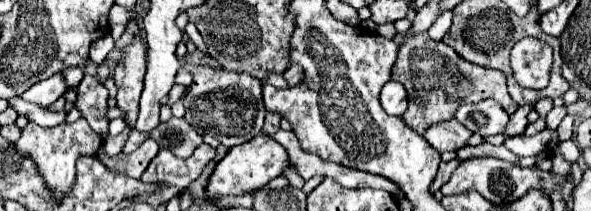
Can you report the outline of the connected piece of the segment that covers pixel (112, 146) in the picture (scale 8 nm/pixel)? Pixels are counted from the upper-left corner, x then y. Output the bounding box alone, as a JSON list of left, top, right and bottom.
[104,127,130,157]

